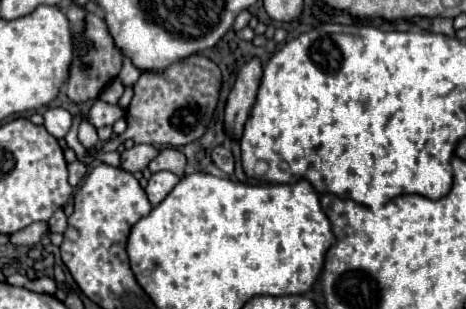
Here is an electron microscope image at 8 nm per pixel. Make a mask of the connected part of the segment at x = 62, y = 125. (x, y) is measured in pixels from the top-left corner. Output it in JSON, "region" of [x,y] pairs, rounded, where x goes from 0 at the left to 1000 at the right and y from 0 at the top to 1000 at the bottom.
{"region":[[[114,346],[114,353],[101,353],[92,366],[97,379],[97,417],[118,443],[118,450],[131,450],[144,437],[148,411],[152,411],[152,366],[144,353],[131,353],[131,346]]]}

